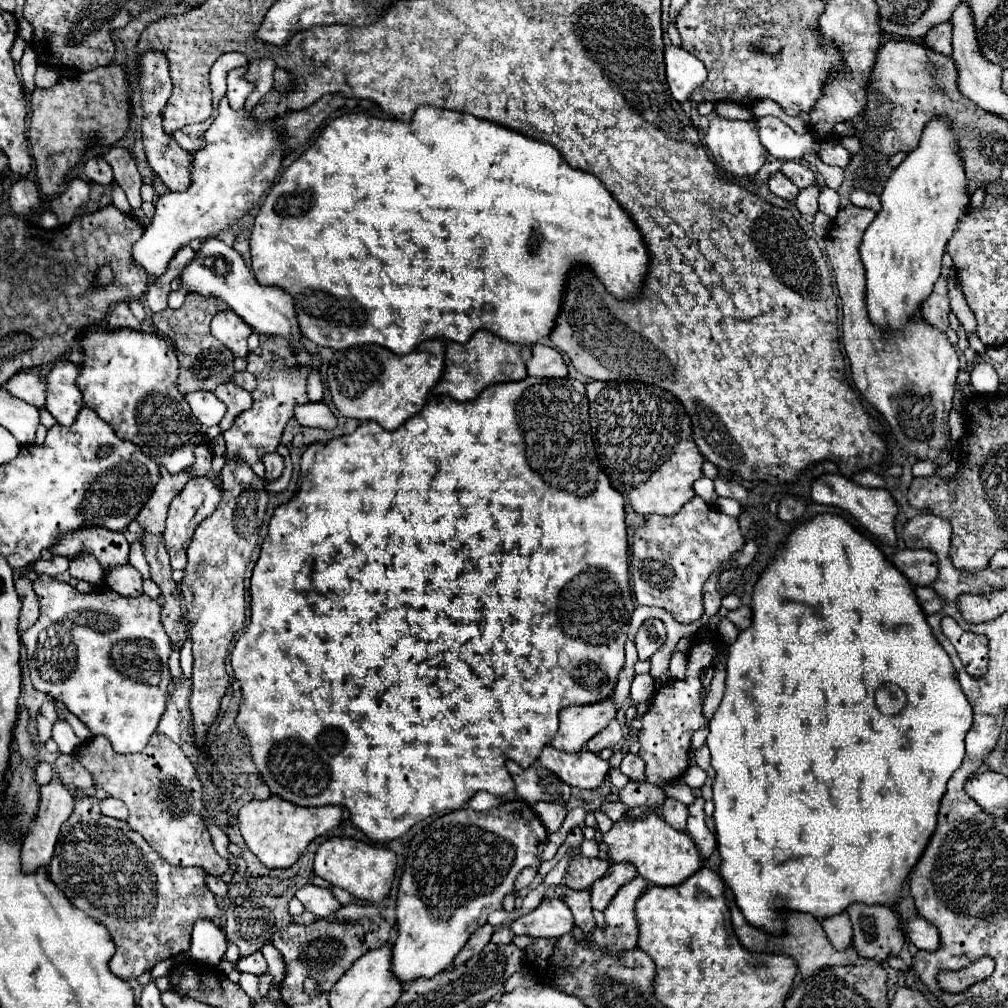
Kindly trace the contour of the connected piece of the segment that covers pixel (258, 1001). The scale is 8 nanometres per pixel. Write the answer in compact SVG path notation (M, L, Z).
M241 973L241 977L238 982L240 987L242 987L244 992L249 996L252 1003L257 1006L261 1006L267 1001L266 997L262 997L258 993L259 982L260 976L251 975L249 973Z

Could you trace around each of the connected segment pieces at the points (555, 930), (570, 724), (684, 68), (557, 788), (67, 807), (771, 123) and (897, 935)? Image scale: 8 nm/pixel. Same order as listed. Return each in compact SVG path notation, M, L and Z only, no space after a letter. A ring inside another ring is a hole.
M544 899L534 911L518 917L510 925L516 935L530 937L560 937L572 931L572 927L572 911L564 905L562 899Z
M612 699L588 707L566 707L560 711L560 727L550 745L564 753L580 753L588 739L600 733L612 719L616 719Z
M664 45L664 65L666 65L666 81L670 93L676 101L686 101L692 97L692 91L704 83L706 67L684 51L678 45Z
M508 761L506 767L516 783L516 791L522 801L528 801L530 805L534 805L536 801L562 805L570 801L570 787L562 779L552 775L548 769L540 765L520 769L514 761Z
M52 779L48 785L40 787L40 793L42 793L42 799L40 799L36 819L34 819L32 829L28 831L28 835L24 837L24 843L22 843L22 869L26 873L34 873L38 867L48 865L48 859L52 859L52 851L54 851L54 845L58 839L60 827L70 817L70 813L74 809L74 799L72 799L70 789L66 785L62 785L58 779Z
M760 117L758 135L766 151L782 161L802 159L804 153L820 149L818 139L810 131L806 131L804 135L796 135L786 123L776 117Z
M862 905L848 907L848 917L854 927L852 945L860 957L886 965L888 957L896 957L904 945L900 919L890 907Z

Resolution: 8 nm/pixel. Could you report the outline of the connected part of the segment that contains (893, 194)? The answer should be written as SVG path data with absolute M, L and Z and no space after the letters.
M934 117L926 123L920 143L908 157L892 171L884 191L880 195L882 209L864 233L860 245L860 257L866 267L866 303L870 321L880 329L900 329L910 317L918 315L920 303L932 293L936 279L940 277L940 261L948 239L956 231L958 221L968 213L970 193L960 157L958 137L952 131L952 123L942 117Z

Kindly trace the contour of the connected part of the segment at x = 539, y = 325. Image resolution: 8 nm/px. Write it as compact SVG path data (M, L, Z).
M428 105L418 107L410 123L398 119L378 119L362 112L350 112L332 119L316 143L304 151L270 189L254 219L250 253L256 281L260 285L276 285L292 295L300 331L312 343L336 351L368 343L388 347L396 355L408 355L416 345L428 339L466 343L480 329L486 329L508 343L534 345L552 333L556 317L562 309L560 305L564 299L568 273L574 267L586 267L594 271L606 291L616 299L634 299L644 287L650 265L646 243L632 217L594 175L568 167L562 155L544 141L530 139L508 127L476 119L468 113Z

